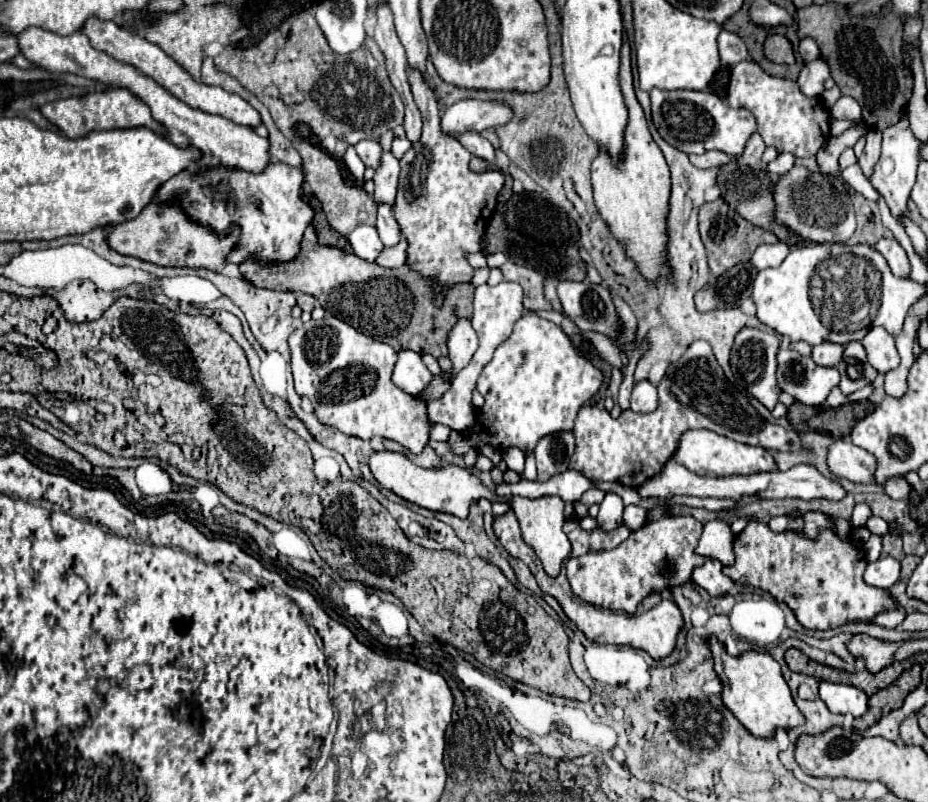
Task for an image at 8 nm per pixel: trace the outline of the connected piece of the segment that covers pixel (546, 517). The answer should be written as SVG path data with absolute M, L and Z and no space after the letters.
M540 496L540 498L534 498L534 500L530 500L530 498L510 500L510 504L512 504L512 508L516 512L516 518L520 522L524 542L534 548L534 552L538 554L546 574L556 578L560 574L560 568L562 568L564 560L570 558L570 552L572 552L570 540L562 530L564 522L566 522L566 518L564 518L564 500L558 498L558 496Z

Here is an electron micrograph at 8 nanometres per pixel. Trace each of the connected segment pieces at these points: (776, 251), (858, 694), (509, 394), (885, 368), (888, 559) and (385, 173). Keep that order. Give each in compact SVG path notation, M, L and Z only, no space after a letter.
M776 242L776 244L762 244L756 248L754 256L752 256L752 264L758 268L758 270L764 270L764 268L770 268L770 266L778 266L786 254L790 252L790 248L784 244L784 242Z
M822 680L820 682L820 698L834 714L852 714L854 718L862 716L868 708L868 696L860 688L848 684L836 684Z
M528 312L526 316L522 316L516 322L514 332L508 338L508 342L504 342L496 348L492 362L482 370L482 374L478 378L476 390L484 396L486 404L484 404L484 408L478 410L474 428L470 428L466 432L452 430L448 442L450 442L452 450L460 456L468 448L478 448L478 444L482 444L482 442L488 442L492 448L498 448L498 450L506 450L510 446L516 446L522 452L534 450L536 442L542 436L560 432L560 430L572 430L580 406L584 406L586 402L590 402L596 396L596 392L600 390L600 384L602 384L602 372L598 368L594 368L584 356L574 350L570 338L564 334L564 330L550 320L544 320L538 314Z
M870 328L870 332L862 338L862 346L866 348L868 362L882 374L898 368L900 356L894 346L894 336L884 328Z
M884 556L884 558L878 558L876 562L870 562L864 572L866 584L886 588L886 590L898 578L900 578L900 560L896 560L894 556Z
M388 150L382 154L382 166L374 172L374 200L394 204L396 188L398 188L398 174L400 174L400 160Z

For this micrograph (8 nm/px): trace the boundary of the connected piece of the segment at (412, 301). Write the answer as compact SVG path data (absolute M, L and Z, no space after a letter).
M310 226L302 238L302 256L290 264L262 268L256 260L240 264L242 276L260 288L306 292L338 320L354 326L358 332L390 344L396 352L414 350L428 352L434 358L448 356L448 336L460 318L472 320L474 286L458 284L444 296L436 298L430 292L430 280L418 276L406 264L398 270L386 270L374 262L366 262L356 254L346 254L340 248L318 244L316 232Z

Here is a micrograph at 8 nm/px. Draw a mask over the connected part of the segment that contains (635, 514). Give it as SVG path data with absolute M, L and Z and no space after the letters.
M626 506L624 508L624 524L630 530L638 530L642 524L646 524L646 508L642 508L642 506Z

